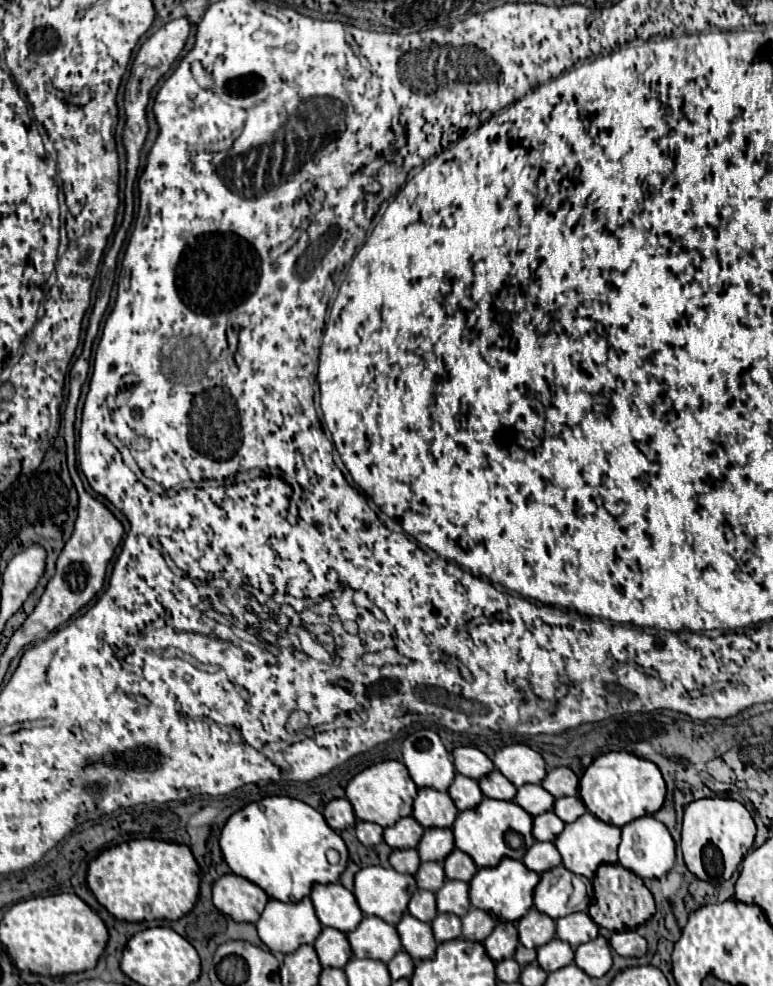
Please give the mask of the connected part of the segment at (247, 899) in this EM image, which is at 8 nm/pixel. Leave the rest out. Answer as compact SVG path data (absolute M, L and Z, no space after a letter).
M228 873L220 877L214 887L214 905L234 921L256 923L268 903L268 895L252 881Z

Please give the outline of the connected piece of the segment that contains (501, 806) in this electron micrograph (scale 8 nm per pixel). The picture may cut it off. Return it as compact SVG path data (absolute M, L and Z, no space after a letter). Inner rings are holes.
M484 799L478 807L462 811L456 817L456 823L452 825L456 847L464 853L468 853L478 867L492 867L498 865L504 857L510 859L522 859L526 849L532 847L532 817L516 803L512 801L498 801L498 799ZM506 833L518 833L522 837L522 845L518 849L512 849L506 841Z

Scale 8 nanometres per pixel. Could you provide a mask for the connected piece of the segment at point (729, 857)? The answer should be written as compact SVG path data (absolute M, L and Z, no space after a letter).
M698 799L684 811L682 853L688 869L702 881L720 885L738 869L742 857L754 843L756 825L750 811L734 799Z

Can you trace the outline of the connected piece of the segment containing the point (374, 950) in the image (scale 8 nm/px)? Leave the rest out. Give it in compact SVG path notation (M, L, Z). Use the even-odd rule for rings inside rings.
M364 917L360 925L348 933L350 947L356 957L368 957L388 963L400 949L400 937L394 925L388 925L380 917Z

